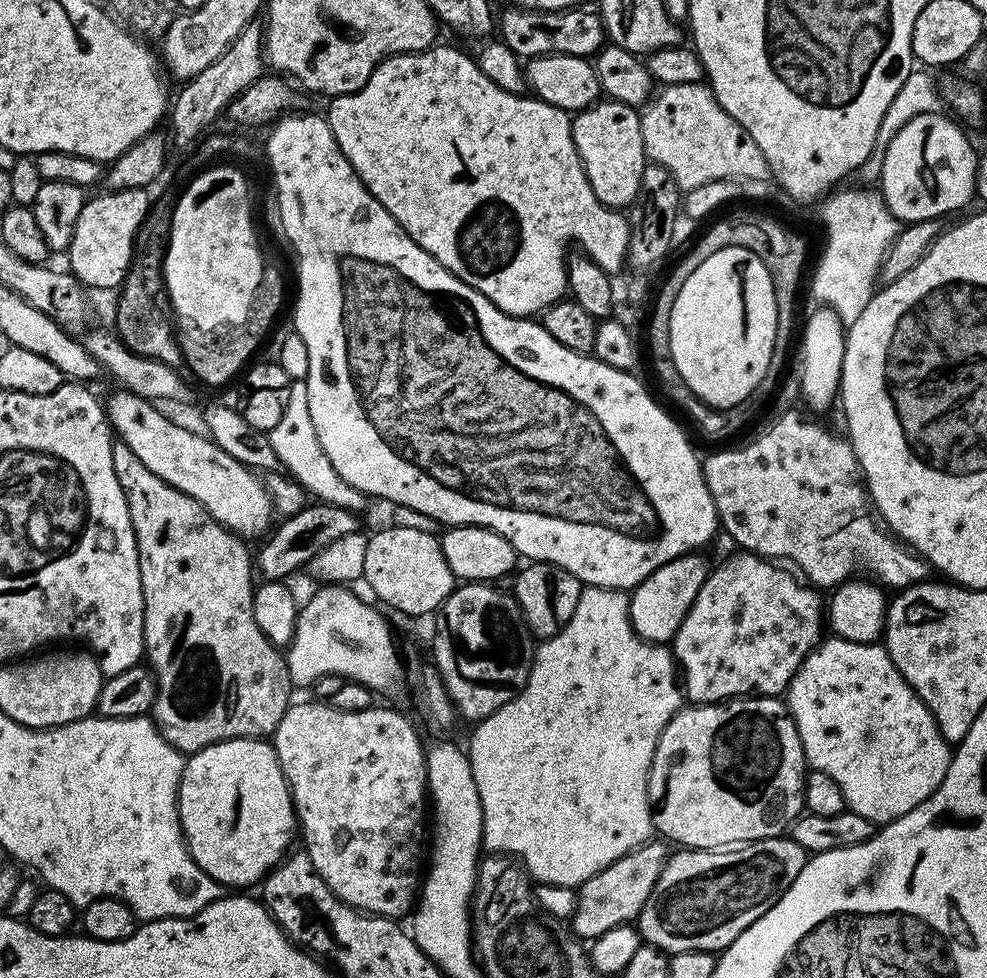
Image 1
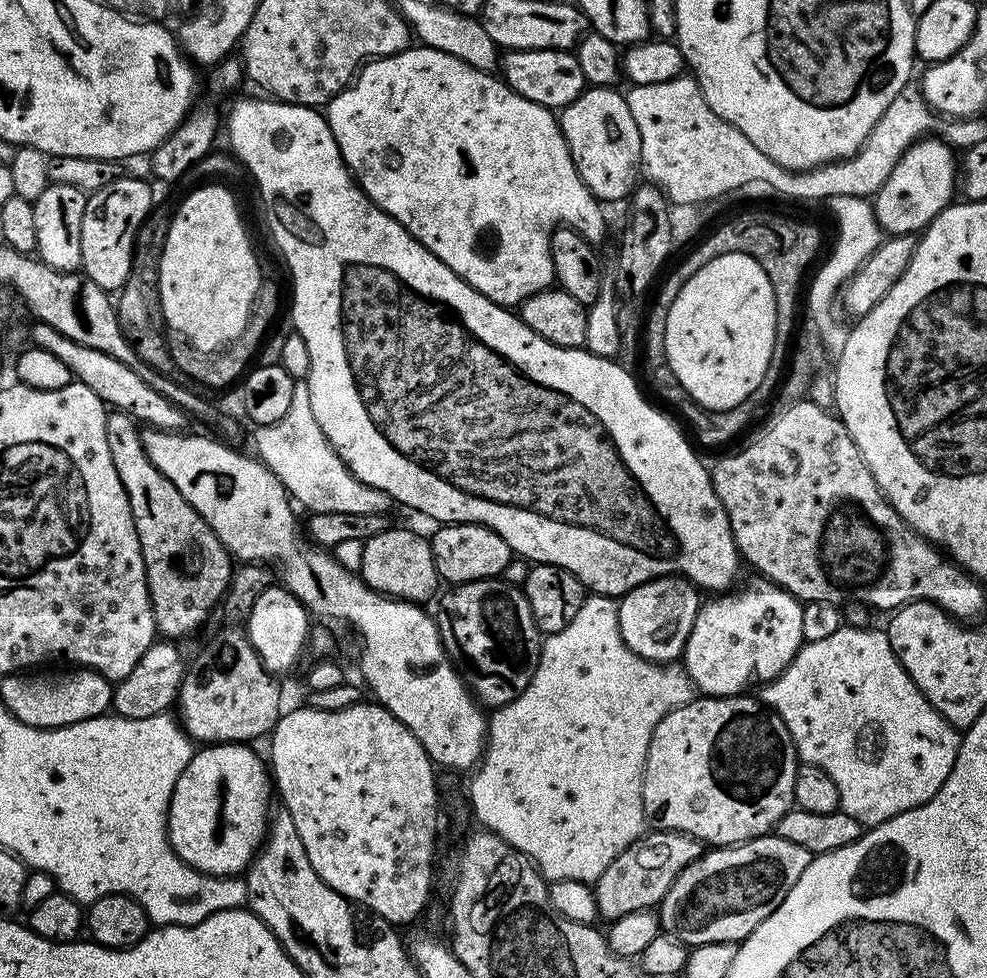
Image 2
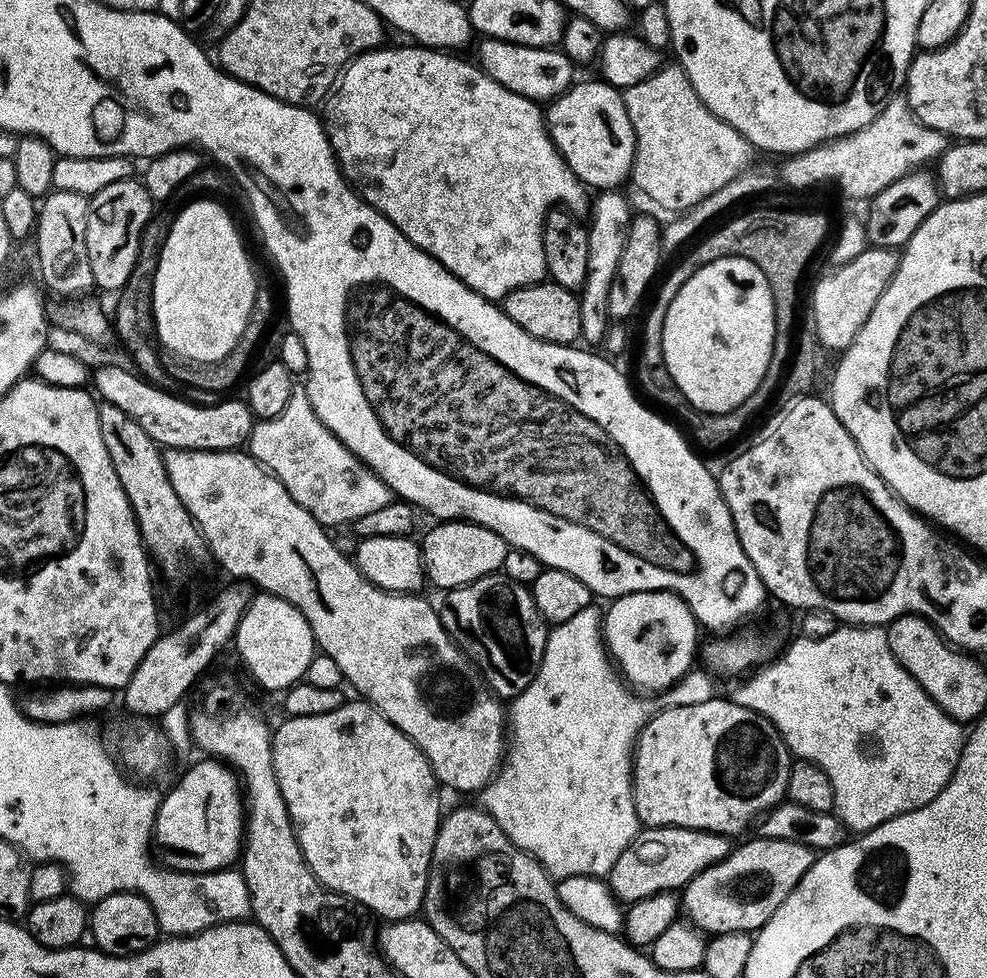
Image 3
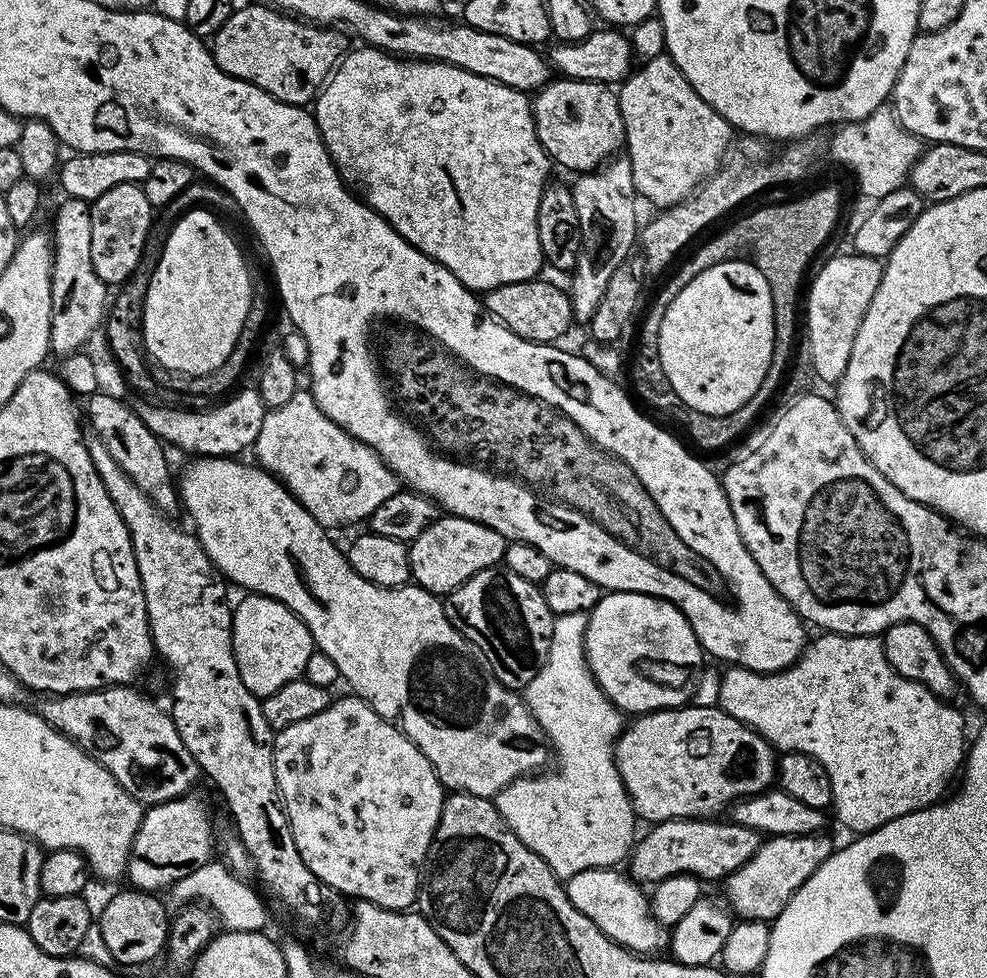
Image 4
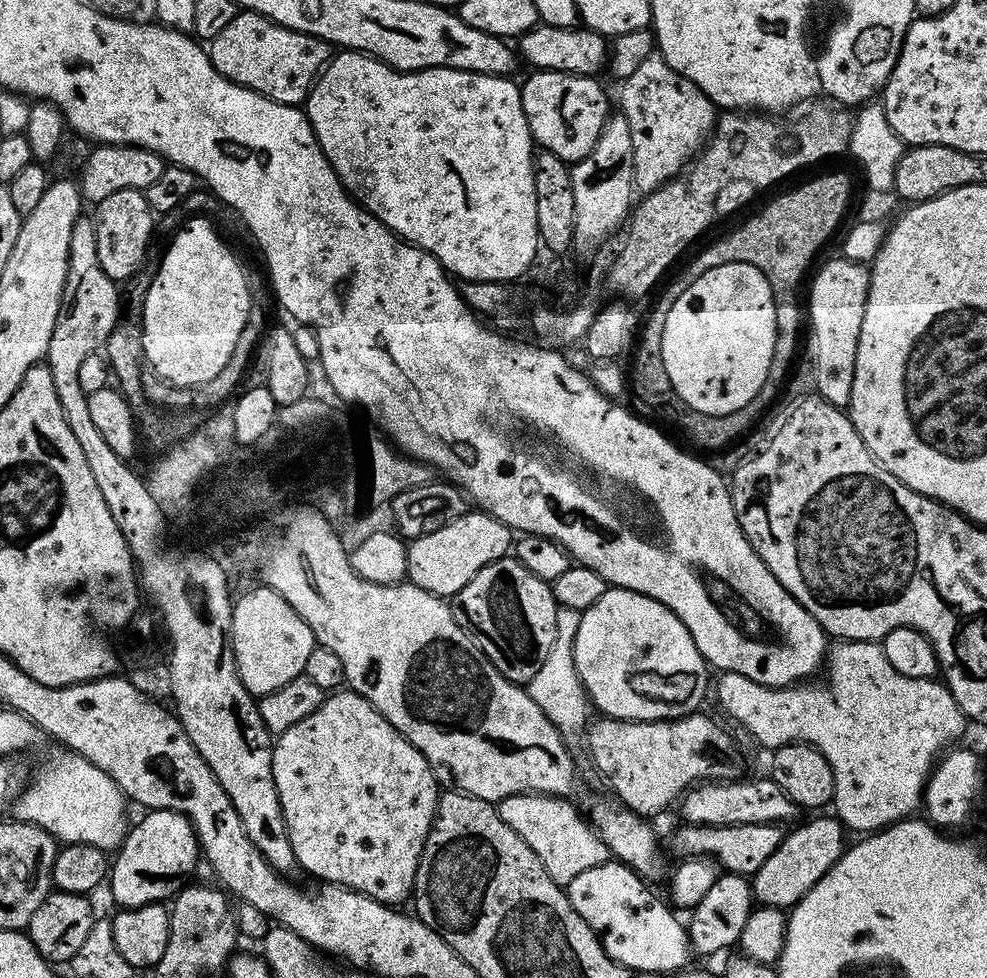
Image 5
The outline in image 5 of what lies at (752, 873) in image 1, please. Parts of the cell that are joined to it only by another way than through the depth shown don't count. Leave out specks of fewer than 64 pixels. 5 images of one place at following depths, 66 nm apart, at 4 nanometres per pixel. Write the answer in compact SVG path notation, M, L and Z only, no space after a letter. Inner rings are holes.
M828 814L817 815L820 816L817 820L794 829L789 836L787 833L781 839L778 850L774 850L774 854L770 854L770 858L762 862L756 875L751 877L753 897L761 905L769 908L791 909L840 861L846 851L845 829L839 819L824 815Z

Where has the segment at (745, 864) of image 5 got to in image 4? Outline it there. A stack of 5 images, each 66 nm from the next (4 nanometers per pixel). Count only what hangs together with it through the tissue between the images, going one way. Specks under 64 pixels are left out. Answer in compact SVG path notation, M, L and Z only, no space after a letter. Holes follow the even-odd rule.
M693 818L663 820L661 824L652 824L649 832L645 836L643 833L631 849L631 879L644 886L654 886L658 881L671 876L689 874L704 882L723 881L731 872L738 870L738 866L754 858L754 854L760 849L762 836L741 824L719 824L720 822L716 818Z

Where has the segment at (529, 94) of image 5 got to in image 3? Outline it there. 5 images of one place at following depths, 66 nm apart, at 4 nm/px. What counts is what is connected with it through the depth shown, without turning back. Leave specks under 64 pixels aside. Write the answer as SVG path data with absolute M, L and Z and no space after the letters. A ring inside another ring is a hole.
M601 78L573 83L567 92L552 100L546 108L548 133L570 170L580 179L581 184L595 190L619 189L623 180L632 174L632 163L636 153L636 135L634 126L630 126L630 114L626 114L624 94L621 89Z

